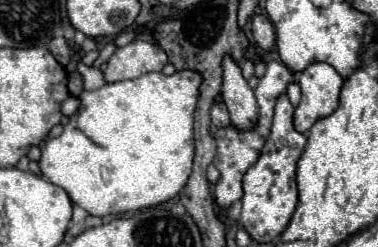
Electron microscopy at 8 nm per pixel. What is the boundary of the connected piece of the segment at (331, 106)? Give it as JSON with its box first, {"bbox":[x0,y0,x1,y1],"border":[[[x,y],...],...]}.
{"bbox":[293,63,343,133],"border":[[[315,63],[315,65],[307,67],[303,73],[299,73],[299,85],[301,85],[303,97],[301,97],[299,107],[295,109],[293,125],[299,133],[307,133],[315,121],[323,119],[323,115],[331,115],[331,111],[335,111],[335,107],[339,107],[339,91],[343,87],[343,79],[331,65]]]}

